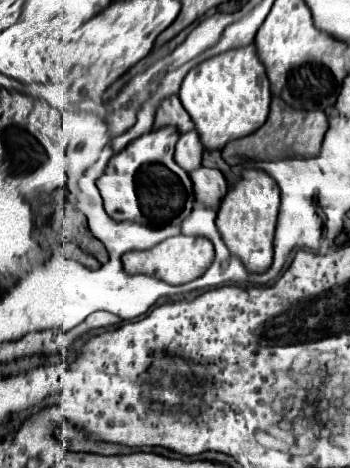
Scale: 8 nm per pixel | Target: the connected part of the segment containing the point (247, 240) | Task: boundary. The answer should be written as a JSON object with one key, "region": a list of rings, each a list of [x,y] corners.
{"region":[[[248,168],[242,172],[242,178],[228,190],[218,208],[216,228],[228,250],[244,262],[248,272],[260,274],[272,266],[272,256],[274,256],[272,240],[274,240],[278,206],[280,206],[278,184],[264,170]]]}

